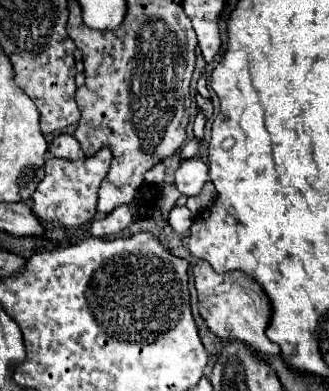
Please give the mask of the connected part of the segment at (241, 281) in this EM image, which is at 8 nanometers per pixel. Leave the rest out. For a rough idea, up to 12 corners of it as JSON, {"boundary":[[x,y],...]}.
{"boundary":[[193,263],[199,315],[219,339],[279,355],[271,301],[243,271]]}

